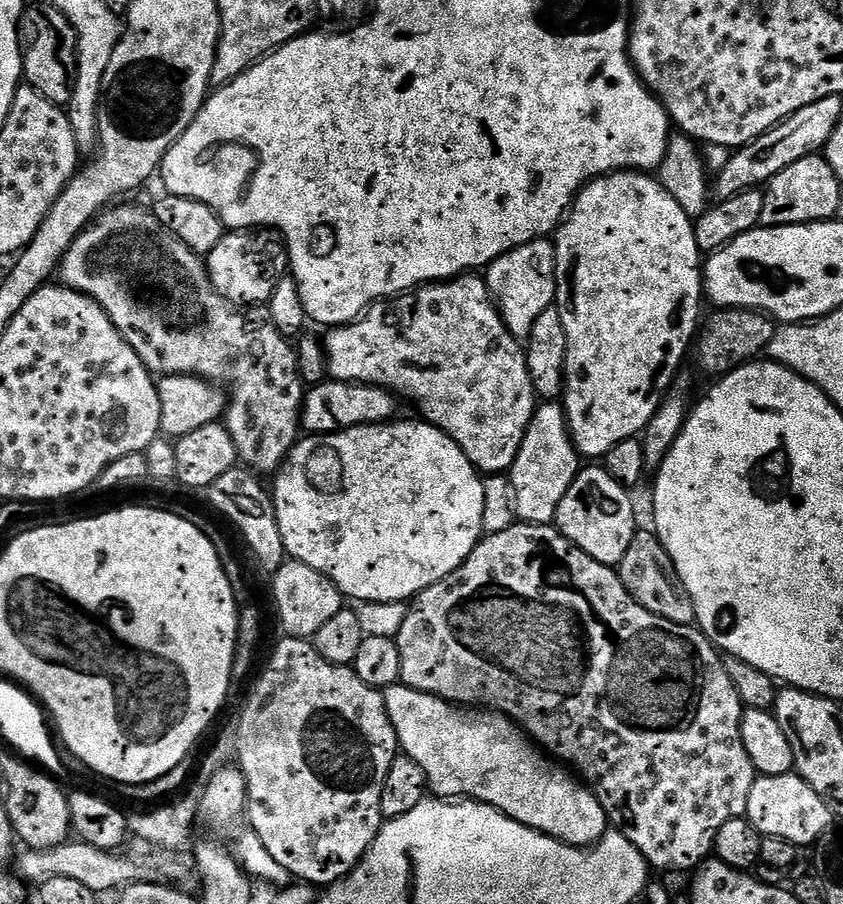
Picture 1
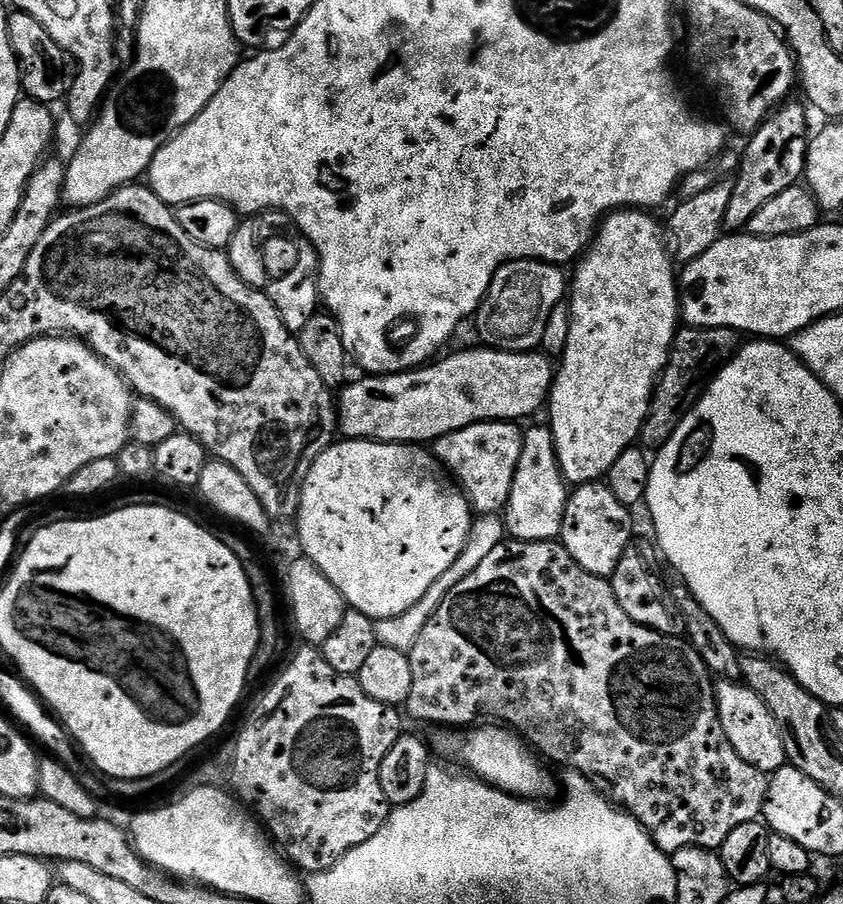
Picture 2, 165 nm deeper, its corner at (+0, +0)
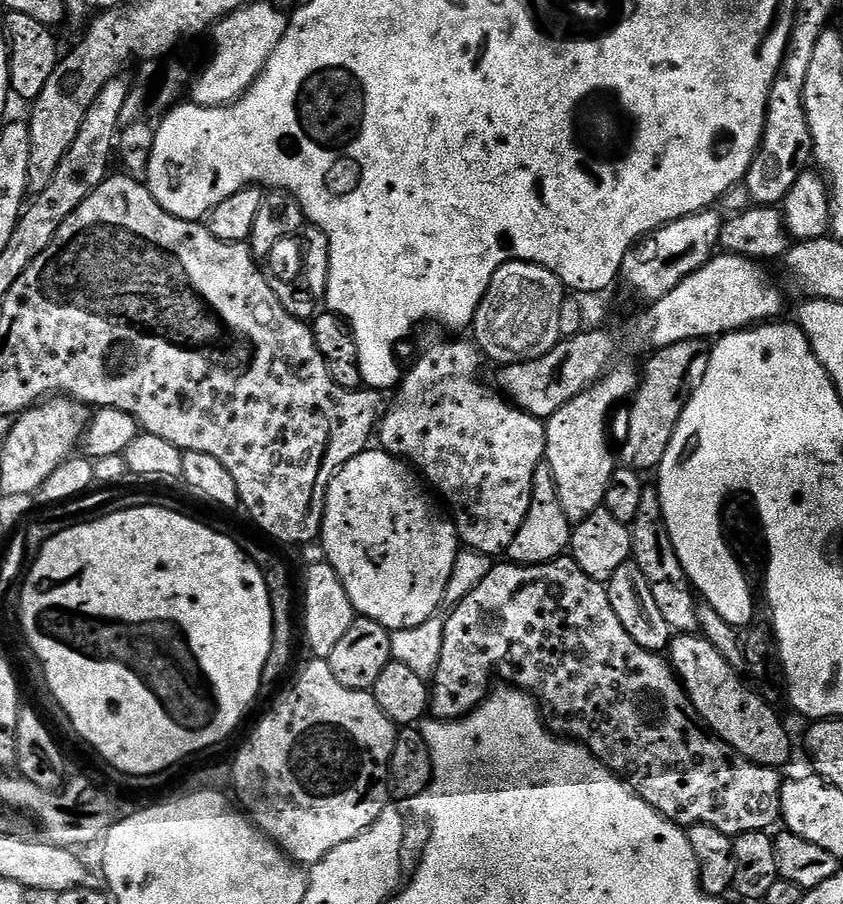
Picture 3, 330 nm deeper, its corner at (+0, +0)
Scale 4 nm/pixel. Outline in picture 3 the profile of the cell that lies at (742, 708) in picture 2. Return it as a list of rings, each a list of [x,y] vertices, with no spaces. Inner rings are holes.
[[[700,634],[677,635],[666,656],[694,710],[698,710],[700,719],[711,731],[755,764],[783,769],[783,764],[792,756],[792,740],[779,714],[764,701],[767,699],[761,693],[745,683],[709,640]]]

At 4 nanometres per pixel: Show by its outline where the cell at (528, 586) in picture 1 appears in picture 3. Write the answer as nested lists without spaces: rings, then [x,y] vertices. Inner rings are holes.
[[[567,555],[545,564],[500,563],[490,570],[490,574],[486,574],[486,578],[482,578],[482,582],[478,582],[478,586],[474,586],[474,590],[470,590],[470,594],[466,594],[466,598],[462,598],[462,602],[458,602],[456,608],[444,616],[442,652],[438,654],[436,668],[430,677],[430,712],[435,719],[459,720],[460,717],[473,712],[489,695],[488,683],[492,680],[492,672],[497,672],[504,679],[501,681],[505,685],[515,686],[521,692],[527,692],[536,701],[540,714],[551,732],[588,748],[590,754],[594,754],[594,758],[598,758],[612,773],[631,786],[651,808],[658,810],[658,814],[662,814],[681,828],[687,830],[696,824],[705,824],[714,826],[722,830],[722,834],[735,838],[743,832],[768,832],[771,824],[781,819],[780,795],[784,785],[781,773],[777,769],[768,768],[765,764],[755,764],[750,758],[738,754],[738,750],[734,750],[721,736],[717,736],[706,727],[704,721],[700,719],[698,710],[694,710],[686,690],[680,684],[680,679],[672,671],[671,663],[663,655],[642,650],[642,646],[638,646],[638,642],[634,642],[634,638],[626,634],[622,622],[618,622],[618,617],[610,606],[607,587],[601,581],[586,575],[575,560]]]

